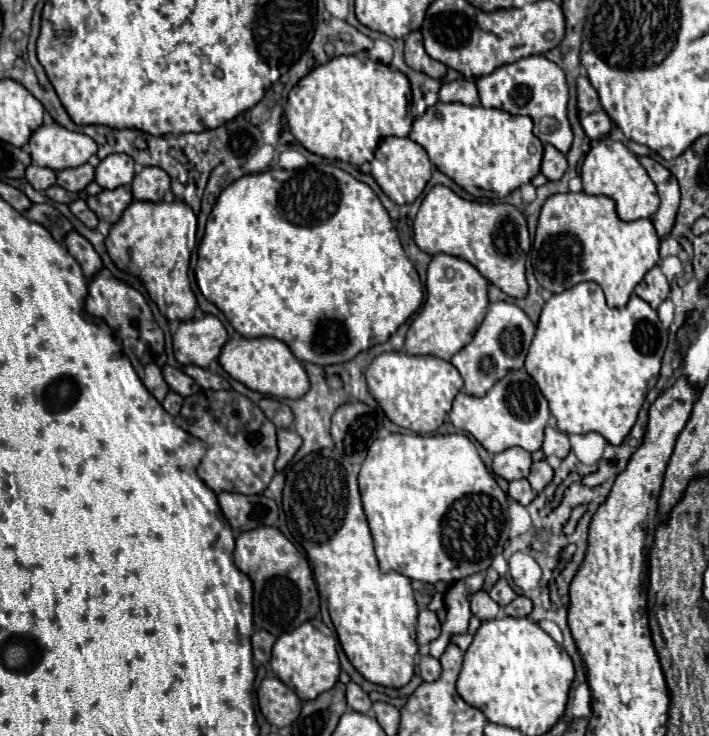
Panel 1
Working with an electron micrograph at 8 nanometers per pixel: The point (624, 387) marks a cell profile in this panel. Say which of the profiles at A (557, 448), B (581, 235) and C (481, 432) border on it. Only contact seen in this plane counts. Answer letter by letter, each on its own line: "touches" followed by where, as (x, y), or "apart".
A: touches (558, 429)
B: touches (600, 288)
C: touches (540, 392)

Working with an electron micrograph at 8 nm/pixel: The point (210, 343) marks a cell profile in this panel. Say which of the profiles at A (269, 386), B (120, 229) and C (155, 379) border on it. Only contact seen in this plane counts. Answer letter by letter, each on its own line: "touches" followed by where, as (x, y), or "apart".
A: touches (221, 350)
B: touches (186, 319)
C: apart

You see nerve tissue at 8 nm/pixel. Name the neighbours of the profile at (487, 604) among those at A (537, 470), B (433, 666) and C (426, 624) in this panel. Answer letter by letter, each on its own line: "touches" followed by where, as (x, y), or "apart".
A: apart
B: apart
C: apart

